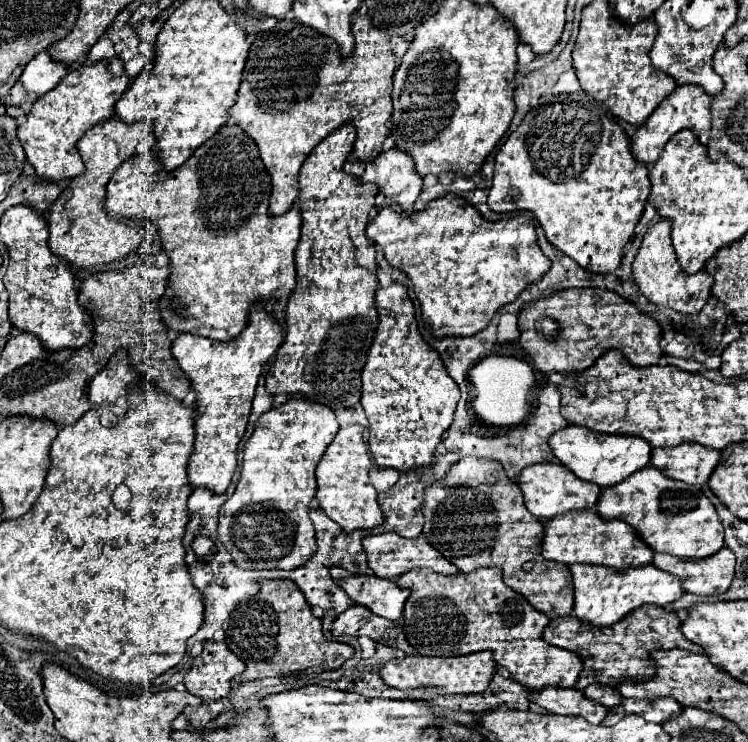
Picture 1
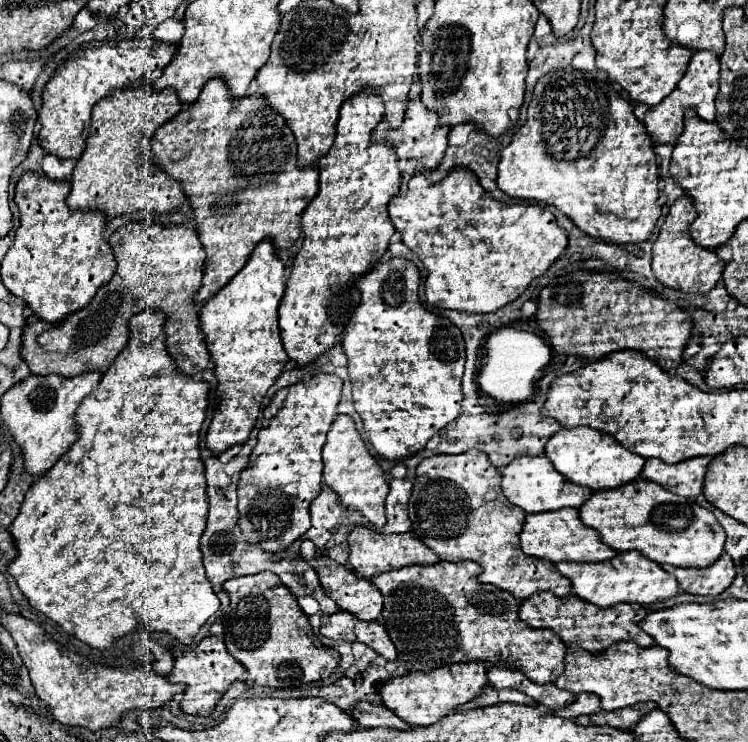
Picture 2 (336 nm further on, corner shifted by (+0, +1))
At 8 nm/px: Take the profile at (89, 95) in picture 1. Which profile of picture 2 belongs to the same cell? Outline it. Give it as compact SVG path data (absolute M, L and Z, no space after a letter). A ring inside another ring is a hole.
M106 39L106 41L90 41L84 51L76 51L48 81L42 93L42 107L38 111L38 121L42 125L38 133L40 147L56 155L58 159L80 159L88 127L92 107L110 95L116 89L126 89L150 75L154 69L162 71L176 51L172 43L158 43L154 39Z

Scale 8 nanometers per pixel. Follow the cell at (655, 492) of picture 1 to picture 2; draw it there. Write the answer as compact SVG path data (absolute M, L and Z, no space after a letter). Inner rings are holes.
M634 479L622 487L594 491L580 507L584 525L596 529L602 543L616 551L638 551L660 565L708 567L724 551L724 529L712 511L700 507L688 497L680 497L648 479Z

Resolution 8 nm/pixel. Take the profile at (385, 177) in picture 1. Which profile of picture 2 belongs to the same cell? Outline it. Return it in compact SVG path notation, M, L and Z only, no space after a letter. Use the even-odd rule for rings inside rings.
M414 99L406 109L404 123L388 135L388 143L398 159L418 159L432 171L444 157L448 131L448 127L436 127L436 113L422 107L420 99Z

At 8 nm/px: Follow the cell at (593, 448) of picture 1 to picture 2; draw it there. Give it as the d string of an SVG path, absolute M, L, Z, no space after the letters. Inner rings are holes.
M590 427L560 429L556 435L548 439L546 457L552 461L558 473L568 477L572 483L590 487L592 491L612 489L612 487L630 483L640 475L644 467L644 459L640 455L620 447L620 443L612 439L612 435L604 435L602 431L596 431Z

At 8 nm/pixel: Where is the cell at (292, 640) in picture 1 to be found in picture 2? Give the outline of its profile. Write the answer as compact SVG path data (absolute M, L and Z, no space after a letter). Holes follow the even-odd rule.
M266 571L228 579L224 589L230 595L228 611L222 615L224 641L230 655L246 667L248 687L300 687L304 683L326 679L336 671L340 653L318 641L308 615L298 607L296 597L278 579L278 575Z

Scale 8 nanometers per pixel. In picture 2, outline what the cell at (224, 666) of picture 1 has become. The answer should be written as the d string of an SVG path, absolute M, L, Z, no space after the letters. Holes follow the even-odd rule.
M210 635L206 639L202 639L196 649L192 651L176 651L174 653L174 669L168 675L168 679L172 683L182 683L186 685L184 691L184 699L180 703L182 711L188 715L200 715L200 717L208 717L214 711L216 704L222 695L226 693L226 689L230 687L230 683L234 681L246 681L246 667L240 665L240 661L232 659L232 655L228 655L226 643L222 635Z

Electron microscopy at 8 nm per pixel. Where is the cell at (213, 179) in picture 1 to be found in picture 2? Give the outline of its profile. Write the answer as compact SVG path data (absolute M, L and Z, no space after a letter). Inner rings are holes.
M212 79L204 85L200 97L196 103L184 107L174 119L170 119L168 123L164 123L162 127L158 127L158 131L152 135L146 151L144 151L156 167L160 167L168 177L172 177L174 181L178 181L182 185L182 191L186 193L186 201L190 203L190 209L192 209L192 215L194 215L194 223L196 223L196 233L198 233L198 239L206 251L206 261L204 261L204 277L202 277L202 287L198 289L194 301L196 303L204 303L208 301L212 295L216 295L248 261L252 249L256 247L258 241L262 239L270 239L274 249L282 251L282 249L292 249L296 245L296 241L300 239L302 235L302 229L300 229L300 213L304 211L306 203L312 201L312 197L316 195L318 191L318 169L316 165L310 165L310 167L298 167L296 165L296 141L294 141L294 135L290 131L290 127L284 123L284 117L276 115L268 103L264 103L264 99L260 95L250 95L250 97L242 97L242 99L232 99L228 95L228 89L224 87L224 83L220 83L220 79Z

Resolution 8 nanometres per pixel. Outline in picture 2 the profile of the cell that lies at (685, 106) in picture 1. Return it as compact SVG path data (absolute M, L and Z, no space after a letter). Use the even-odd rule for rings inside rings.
M698 51L692 55L688 71L680 79L678 87L662 103L658 103L656 107L650 107L646 111L644 125L646 125L648 135L654 143L674 145L682 133L682 119L684 119L684 113L688 109L694 109L698 113L698 117L704 121L714 121L714 113L716 113L714 111L714 99L718 93L718 71L720 71L718 55L712 55L712 51Z

